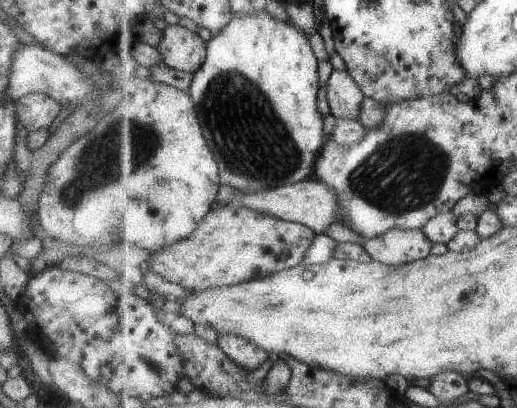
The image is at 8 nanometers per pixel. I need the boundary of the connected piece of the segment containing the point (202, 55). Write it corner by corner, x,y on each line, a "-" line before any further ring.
180,24
164,25
164,37
156,47
164,62
177,70
196,74
206,63
208,44
198,32
190,31

